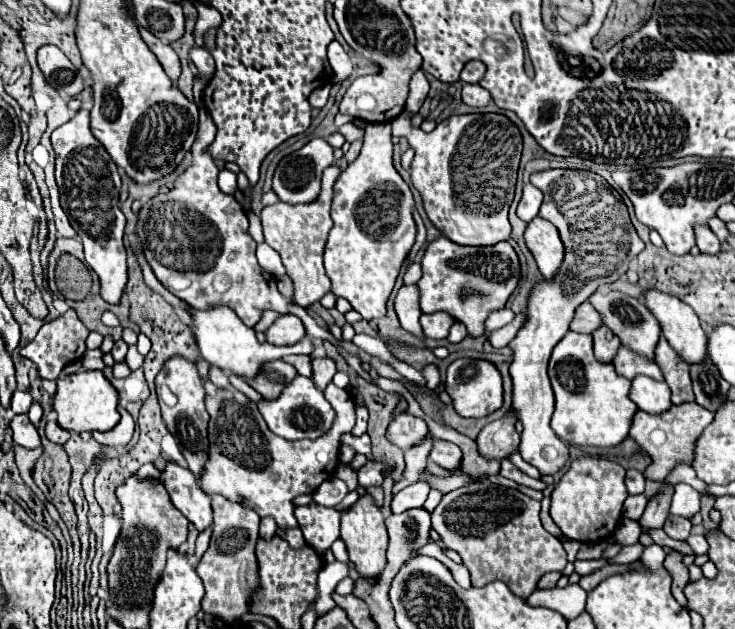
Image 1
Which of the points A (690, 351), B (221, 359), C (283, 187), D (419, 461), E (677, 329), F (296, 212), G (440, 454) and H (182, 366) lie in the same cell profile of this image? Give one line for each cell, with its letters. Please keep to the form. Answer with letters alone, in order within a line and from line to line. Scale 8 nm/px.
A E
B
C
D
F
G
H

